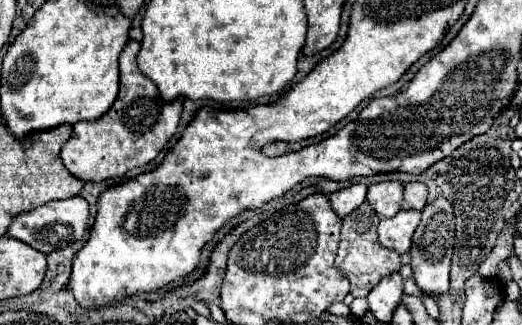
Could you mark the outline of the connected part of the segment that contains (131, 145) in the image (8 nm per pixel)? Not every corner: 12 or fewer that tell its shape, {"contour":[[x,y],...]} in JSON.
{"contour":[[120,53],[120,93],[76,123],[60,157],[82,181],[122,177],[154,161],[176,133],[166,103]]}

